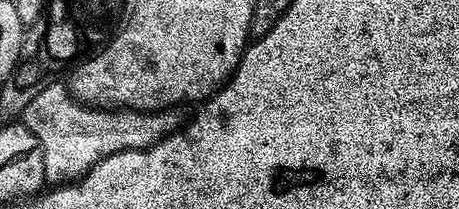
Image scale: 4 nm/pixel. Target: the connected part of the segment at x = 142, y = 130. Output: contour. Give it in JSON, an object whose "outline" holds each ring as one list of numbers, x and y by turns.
{"outline":[[53,82,31,100,22,115,23,125,26,125,38,137,39,146,43,150,44,178,51,185,63,185,82,177,86,171,100,159,113,155,114,152,124,150,141,150,153,146,167,134,180,130,188,121,191,121,194,110,189,103,180,103,165,110,136,111,121,110,119,108,95,108,86,106,72,97,71,91,59,82]]}

